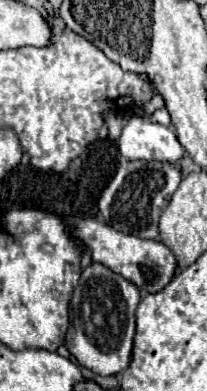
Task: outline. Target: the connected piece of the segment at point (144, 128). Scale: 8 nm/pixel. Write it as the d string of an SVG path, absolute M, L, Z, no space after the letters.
M142 116L126 120L118 138L118 150L128 160L166 160L172 164L178 164L184 154L182 144L170 128Z

